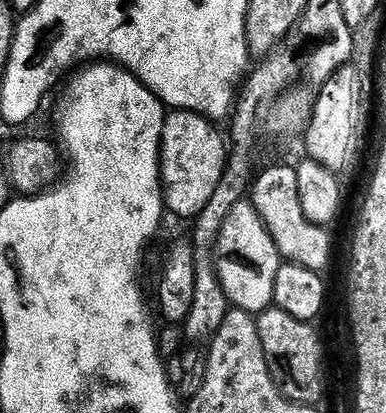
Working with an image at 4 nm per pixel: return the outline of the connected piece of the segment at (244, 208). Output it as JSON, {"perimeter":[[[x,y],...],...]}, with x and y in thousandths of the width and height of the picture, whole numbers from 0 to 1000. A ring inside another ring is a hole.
{"perimeter":[[[655,484],[617,487],[580,530],[580,550],[565,571],[560,630],[570,685],[591,714],[598,741],[666,763],[710,738],[715,666],[736,634],[720,615],[720,600],[684,530],[663,511]]]}

